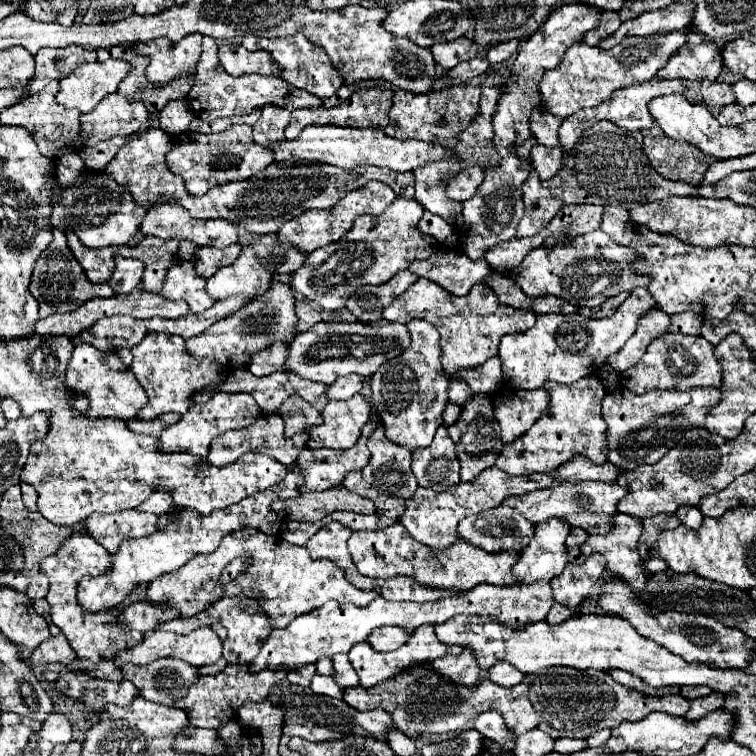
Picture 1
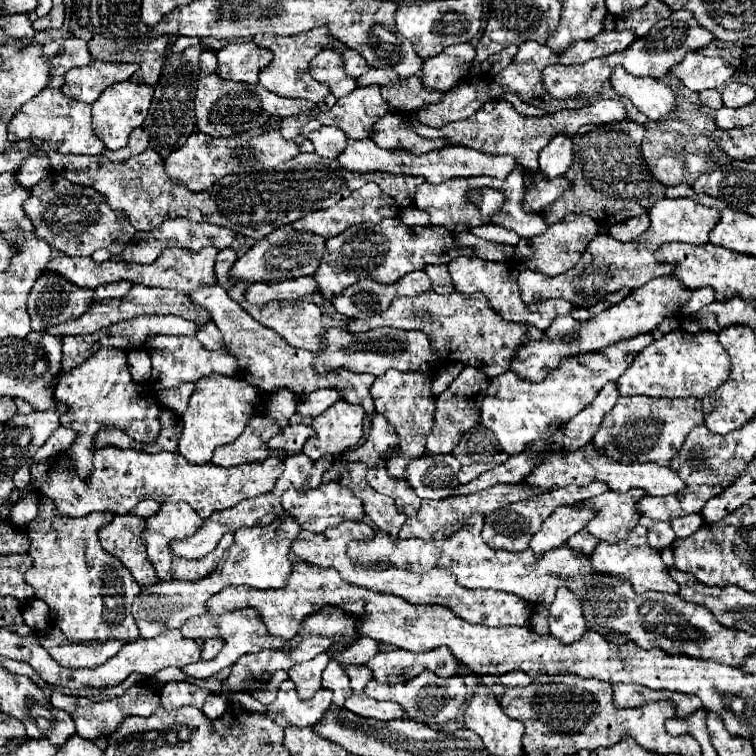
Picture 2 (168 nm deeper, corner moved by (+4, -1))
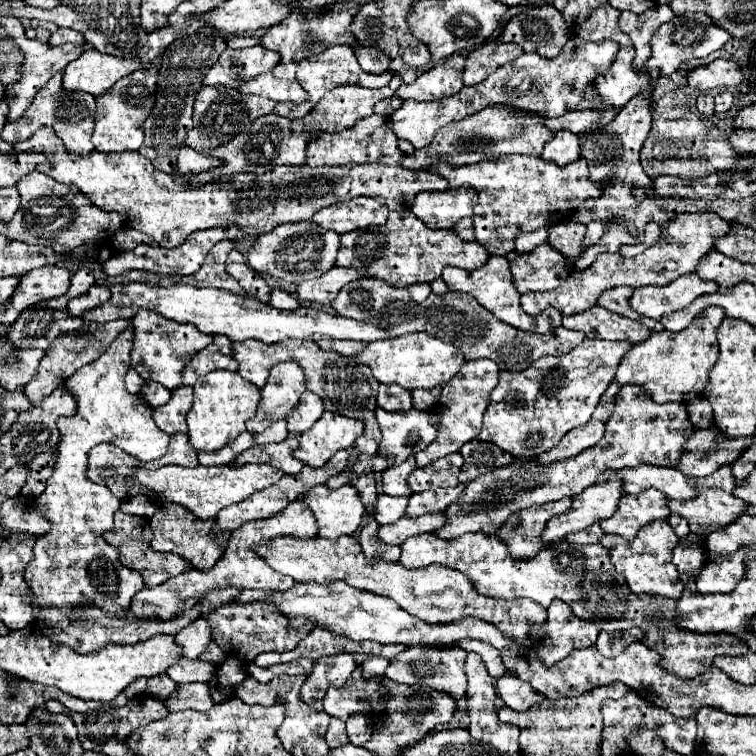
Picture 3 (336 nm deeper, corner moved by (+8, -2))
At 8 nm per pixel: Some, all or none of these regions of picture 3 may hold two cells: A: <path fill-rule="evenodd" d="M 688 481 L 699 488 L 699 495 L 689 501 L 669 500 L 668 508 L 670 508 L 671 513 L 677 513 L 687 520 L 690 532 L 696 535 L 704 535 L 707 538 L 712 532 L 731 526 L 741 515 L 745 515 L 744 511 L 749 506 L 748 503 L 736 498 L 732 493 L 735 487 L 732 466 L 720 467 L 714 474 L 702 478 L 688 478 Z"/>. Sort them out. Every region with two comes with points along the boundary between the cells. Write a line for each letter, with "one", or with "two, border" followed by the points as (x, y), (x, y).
A: one

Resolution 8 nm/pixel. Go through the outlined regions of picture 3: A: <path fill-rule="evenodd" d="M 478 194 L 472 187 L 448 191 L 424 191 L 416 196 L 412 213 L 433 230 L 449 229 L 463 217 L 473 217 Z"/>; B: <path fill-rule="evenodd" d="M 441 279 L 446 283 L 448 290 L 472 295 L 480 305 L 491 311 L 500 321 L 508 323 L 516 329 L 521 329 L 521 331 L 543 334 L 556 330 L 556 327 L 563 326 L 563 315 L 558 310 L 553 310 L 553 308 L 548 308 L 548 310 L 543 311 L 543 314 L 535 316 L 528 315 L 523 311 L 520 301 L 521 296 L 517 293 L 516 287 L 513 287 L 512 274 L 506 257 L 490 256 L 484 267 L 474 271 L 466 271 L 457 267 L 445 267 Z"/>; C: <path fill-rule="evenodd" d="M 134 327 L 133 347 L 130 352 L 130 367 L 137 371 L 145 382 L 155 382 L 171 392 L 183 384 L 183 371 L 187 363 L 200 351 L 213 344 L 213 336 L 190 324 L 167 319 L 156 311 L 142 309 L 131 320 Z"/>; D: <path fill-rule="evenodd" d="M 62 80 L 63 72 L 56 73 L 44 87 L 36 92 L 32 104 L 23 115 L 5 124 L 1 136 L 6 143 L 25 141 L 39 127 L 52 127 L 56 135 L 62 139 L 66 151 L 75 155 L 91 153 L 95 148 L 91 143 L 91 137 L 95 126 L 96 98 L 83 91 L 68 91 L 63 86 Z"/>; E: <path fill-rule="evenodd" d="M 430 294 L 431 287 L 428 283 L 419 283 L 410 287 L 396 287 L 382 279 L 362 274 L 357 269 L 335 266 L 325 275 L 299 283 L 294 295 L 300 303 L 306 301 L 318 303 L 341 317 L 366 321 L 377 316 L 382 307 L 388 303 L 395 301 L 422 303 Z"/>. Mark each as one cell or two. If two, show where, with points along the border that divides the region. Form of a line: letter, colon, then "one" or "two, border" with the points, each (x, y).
A: one
B: one
C: one
D: one
E: two, border (366, 277), (348, 282), (338, 292), (329, 308)

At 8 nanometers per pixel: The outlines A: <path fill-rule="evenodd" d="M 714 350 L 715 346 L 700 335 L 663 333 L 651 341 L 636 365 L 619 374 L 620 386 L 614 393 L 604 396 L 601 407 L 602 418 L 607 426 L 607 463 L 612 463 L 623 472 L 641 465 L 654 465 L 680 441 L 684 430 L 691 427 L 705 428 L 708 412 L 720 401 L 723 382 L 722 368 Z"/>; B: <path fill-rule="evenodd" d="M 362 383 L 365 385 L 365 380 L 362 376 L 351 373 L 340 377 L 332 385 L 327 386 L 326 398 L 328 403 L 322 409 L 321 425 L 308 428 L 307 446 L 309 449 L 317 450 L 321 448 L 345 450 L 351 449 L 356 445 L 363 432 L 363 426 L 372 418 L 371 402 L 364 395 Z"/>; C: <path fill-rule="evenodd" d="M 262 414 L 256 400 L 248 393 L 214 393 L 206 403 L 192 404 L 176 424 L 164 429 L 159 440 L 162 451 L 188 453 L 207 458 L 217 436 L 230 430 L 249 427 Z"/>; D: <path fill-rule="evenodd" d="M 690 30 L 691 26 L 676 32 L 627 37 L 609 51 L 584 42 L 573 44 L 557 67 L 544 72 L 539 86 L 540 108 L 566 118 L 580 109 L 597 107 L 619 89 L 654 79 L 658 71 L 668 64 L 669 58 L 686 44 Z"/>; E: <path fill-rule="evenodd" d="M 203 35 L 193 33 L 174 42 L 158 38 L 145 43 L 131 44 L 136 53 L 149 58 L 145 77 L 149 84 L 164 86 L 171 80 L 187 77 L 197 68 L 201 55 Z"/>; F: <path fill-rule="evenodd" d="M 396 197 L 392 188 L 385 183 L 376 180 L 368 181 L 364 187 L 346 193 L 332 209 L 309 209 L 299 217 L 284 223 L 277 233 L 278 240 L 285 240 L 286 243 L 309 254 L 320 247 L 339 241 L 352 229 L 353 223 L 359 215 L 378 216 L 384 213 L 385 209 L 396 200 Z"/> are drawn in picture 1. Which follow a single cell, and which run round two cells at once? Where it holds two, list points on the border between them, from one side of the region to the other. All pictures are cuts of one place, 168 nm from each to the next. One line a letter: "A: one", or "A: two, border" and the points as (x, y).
A: two, border (620, 385), (636, 394), (642, 394), (653, 389), (686, 391), (694, 387), (719, 388)
B: two, border (363, 393), (358, 392), (347, 399), (328, 400)
C: one
D: one
E: one
F: one

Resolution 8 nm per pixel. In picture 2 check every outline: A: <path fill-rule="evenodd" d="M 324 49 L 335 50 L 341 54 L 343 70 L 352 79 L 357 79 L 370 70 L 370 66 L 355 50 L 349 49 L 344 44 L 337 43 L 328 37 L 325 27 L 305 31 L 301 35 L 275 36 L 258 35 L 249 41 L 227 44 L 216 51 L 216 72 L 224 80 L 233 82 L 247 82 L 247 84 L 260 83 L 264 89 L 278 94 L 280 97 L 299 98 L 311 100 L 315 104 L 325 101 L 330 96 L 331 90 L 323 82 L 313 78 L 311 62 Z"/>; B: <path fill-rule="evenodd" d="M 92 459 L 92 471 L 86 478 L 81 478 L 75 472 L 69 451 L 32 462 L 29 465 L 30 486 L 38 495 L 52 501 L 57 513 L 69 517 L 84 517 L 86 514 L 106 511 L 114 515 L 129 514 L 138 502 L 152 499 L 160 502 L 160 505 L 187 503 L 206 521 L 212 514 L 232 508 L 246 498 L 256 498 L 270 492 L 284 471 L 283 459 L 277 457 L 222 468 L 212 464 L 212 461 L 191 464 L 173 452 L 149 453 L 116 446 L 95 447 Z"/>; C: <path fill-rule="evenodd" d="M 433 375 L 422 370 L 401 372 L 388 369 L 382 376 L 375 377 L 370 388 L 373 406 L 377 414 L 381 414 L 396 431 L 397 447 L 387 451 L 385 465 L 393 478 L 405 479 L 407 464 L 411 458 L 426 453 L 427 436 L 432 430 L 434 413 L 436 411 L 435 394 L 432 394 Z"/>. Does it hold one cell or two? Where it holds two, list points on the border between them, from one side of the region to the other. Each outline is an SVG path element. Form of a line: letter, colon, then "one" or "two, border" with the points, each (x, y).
A: two, border (250, 41), (265, 47), (272, 54), (271, 60), (259, 72), (259, 82)
B: one
C: one

